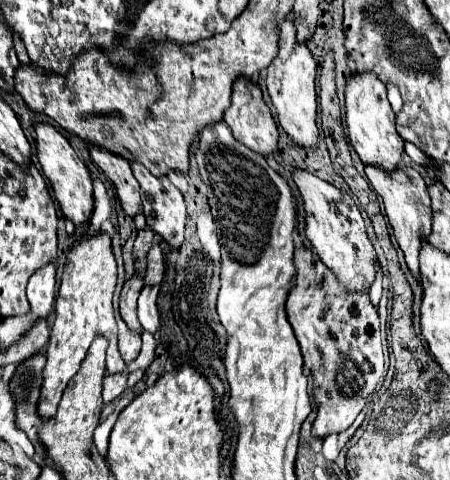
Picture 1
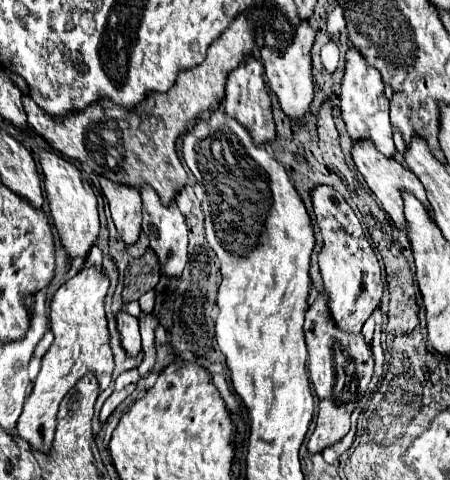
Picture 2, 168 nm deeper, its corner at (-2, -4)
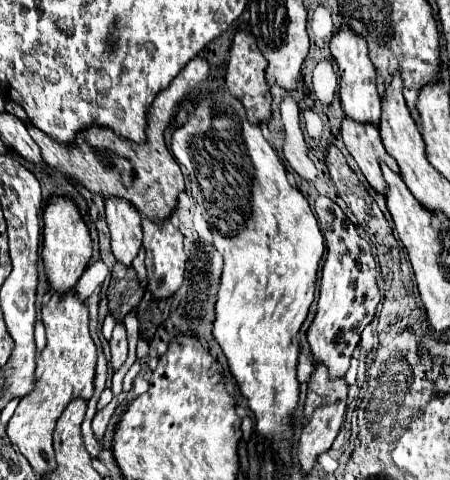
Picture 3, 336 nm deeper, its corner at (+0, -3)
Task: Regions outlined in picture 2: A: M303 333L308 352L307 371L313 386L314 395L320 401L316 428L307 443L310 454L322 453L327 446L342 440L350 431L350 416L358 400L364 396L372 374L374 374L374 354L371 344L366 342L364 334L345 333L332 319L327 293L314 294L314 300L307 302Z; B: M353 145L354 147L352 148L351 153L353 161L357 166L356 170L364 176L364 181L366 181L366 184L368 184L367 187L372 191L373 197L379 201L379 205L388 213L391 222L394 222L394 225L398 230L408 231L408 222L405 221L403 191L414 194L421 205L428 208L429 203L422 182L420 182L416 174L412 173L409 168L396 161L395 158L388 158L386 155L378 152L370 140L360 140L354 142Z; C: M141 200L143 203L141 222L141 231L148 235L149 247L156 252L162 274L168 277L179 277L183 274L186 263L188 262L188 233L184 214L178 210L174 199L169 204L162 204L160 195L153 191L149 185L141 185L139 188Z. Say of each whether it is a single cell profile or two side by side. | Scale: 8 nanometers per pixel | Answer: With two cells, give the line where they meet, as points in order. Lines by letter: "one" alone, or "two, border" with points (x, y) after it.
A: one
B: one
C: one

